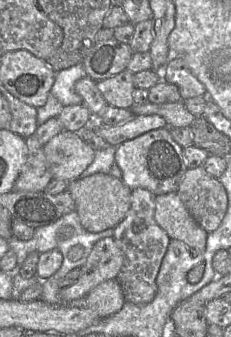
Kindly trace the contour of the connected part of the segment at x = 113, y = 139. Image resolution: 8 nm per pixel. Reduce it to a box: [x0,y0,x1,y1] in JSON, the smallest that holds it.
[96,115,168,146]

